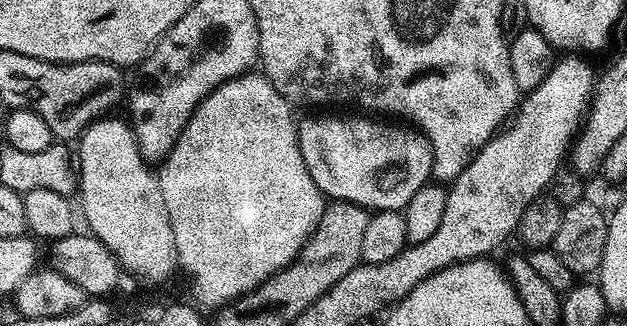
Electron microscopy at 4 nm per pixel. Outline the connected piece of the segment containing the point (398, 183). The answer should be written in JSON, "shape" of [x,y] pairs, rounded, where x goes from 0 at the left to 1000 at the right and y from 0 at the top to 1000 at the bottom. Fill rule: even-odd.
{"shape":[[[593,353],[568,356],[574,359],[477,362],[472,411],[482,488],[488,500],[488,525],[518,607],[530,617],[550,617],[603,653],[643,644],[644,632],[654,623],[654,610],[660,610],[660,586],[684,564],[689,543],[686,439],[668,396],[652,390],[649,380],[601,365]]]}

